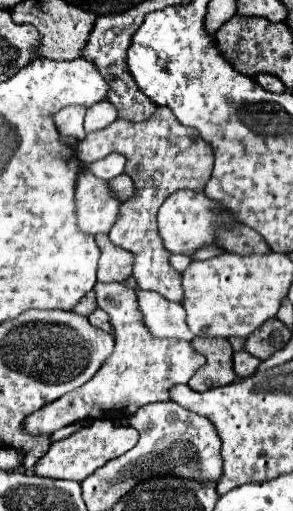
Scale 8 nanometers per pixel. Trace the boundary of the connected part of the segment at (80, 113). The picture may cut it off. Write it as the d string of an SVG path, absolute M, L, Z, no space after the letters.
M70 105L70 107L64 107L56 113L54 121L56 121L56 127L62 135L72 135L76 139L84 139L84 129L82 129L82 123L84 123L84 117L87 108L84 105Z

